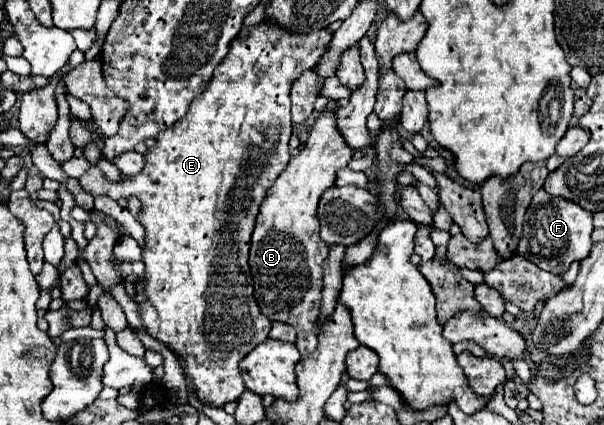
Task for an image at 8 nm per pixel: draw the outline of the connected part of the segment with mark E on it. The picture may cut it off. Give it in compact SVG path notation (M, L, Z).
M258 23L246 39L236 39L230 45L226 59L216 67L206 91L194 99L190 111L174 127L156 137L156 147L146 149L146 163L138 175L110 181L92 165L78 179L82 189L93 197L106 195L117 201L136 195L142 201L136 217L146 231L142 245L146 301L138 303L142 327L150 337L182 357L184 375L192 381L202 405L224 407L242 395L246 387L238 363L270 333L272 323L258 311L252 293L254 287L248 267L250 233L268 187L272 187L290 161L290 87L302 71L318 65L330 41L332 31L328 29L296 35L278 27L278 23Z

